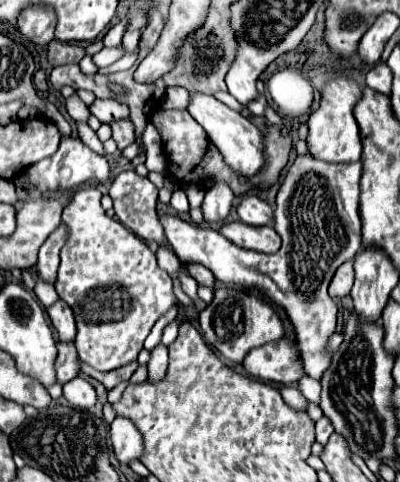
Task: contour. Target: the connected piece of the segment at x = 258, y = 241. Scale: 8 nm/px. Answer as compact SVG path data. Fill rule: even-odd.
M229 222L229 224L223 224L219 228L219 232L233 244L255 250L255 252L271 254L271 252L277 252L281 246L281 238L271 226L255 228L255 226L243 224L243 222Z

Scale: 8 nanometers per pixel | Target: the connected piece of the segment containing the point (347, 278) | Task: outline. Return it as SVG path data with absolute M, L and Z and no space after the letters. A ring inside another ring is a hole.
M347 260L345 264L341 264L329 284L329 296L331 298L343 298L351 292L353 286L353 262Z

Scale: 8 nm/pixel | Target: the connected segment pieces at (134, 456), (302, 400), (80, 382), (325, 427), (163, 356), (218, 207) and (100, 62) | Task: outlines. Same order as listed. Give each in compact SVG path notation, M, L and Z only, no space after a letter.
M117 416L111 422L111 444L113 444L113 454L119 460L119 464L131 464L133 460L141 460L141 454L145 452L143 446L143 436L139 430L133 426L131 420Z
M283 386L281 388L281 396L285 400L287 406L291 406L293 410L307 410L307 398L295 388L295 386Z
M81 376L73 378L71 382L63 384L63 398L75 406L75 408L81 408L81 410L89 410L95 406L97 402L97 394L95 394L95 388Z
M321 418L317 424L315 424L315 428L317 428L317 442L319 444L327 444L327 440L329 440L329 436L333 434L333 426L331 426L331 422L329 422L329 418Z
M159 344L157 348L151 350L151 362L149 362L149 380L151 382L161 382L165 378L165 372L167 372L167 366L169 366L169 352L167 352L167 346Z
M217 182L213 184L203 200L203 216L207 222L219 222L223 220L233 204L235 194L229 190L227 182Z
M103 48L101 52L97 52L97 54L93 56L95 66L109 66L109 64L113 64L115 60L117 60L117 50L113 50L113 48Z

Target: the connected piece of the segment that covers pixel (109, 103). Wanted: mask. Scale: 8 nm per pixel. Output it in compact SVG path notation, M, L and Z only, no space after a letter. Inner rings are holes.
M109 98L109 100L95 100L91 106L89 106L91 114L101 122L101 124L111 124L115 120L121 120L121 118L127 118L127 106L115 98Z

